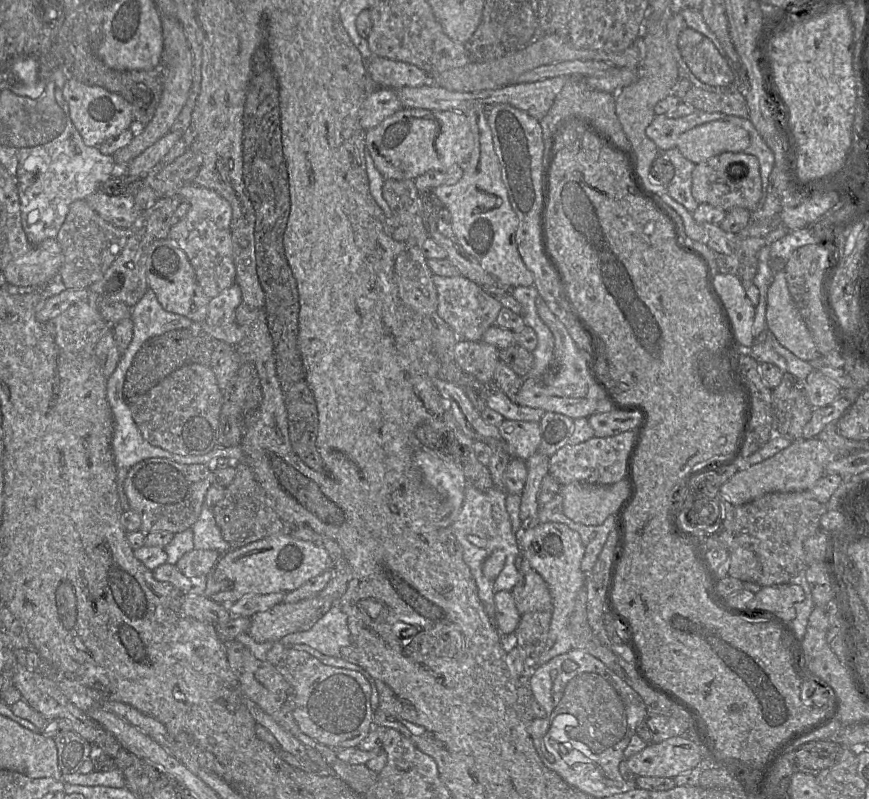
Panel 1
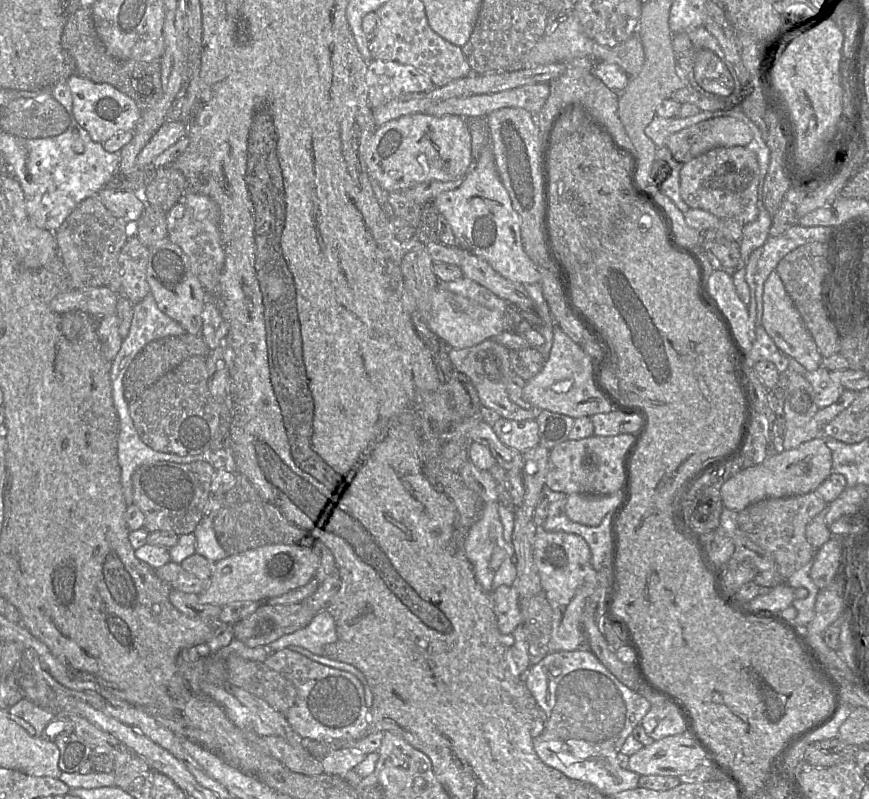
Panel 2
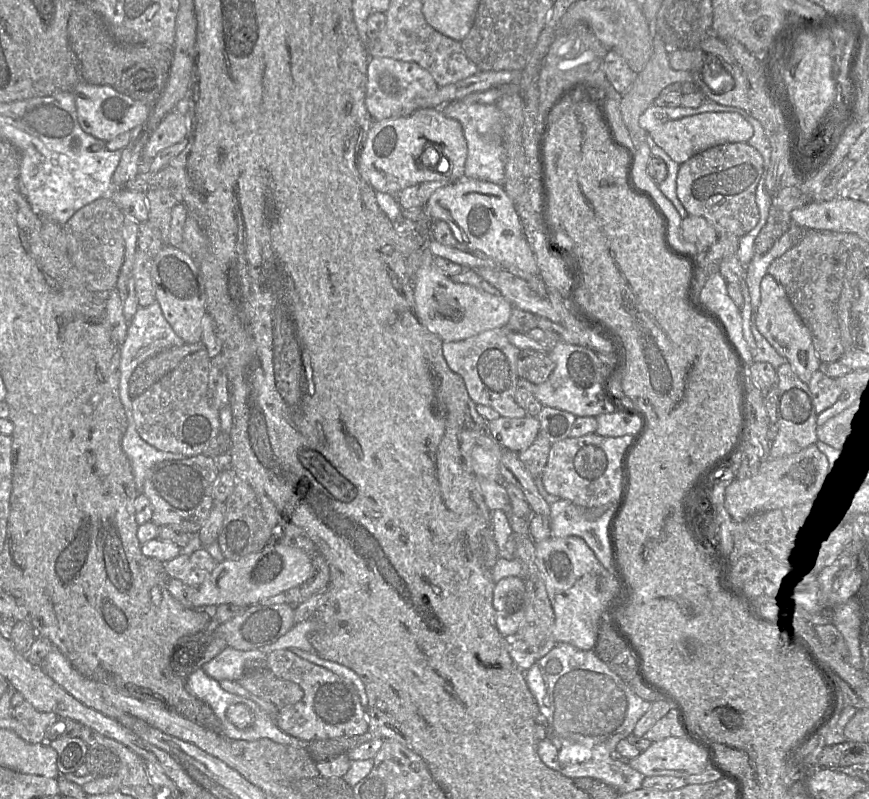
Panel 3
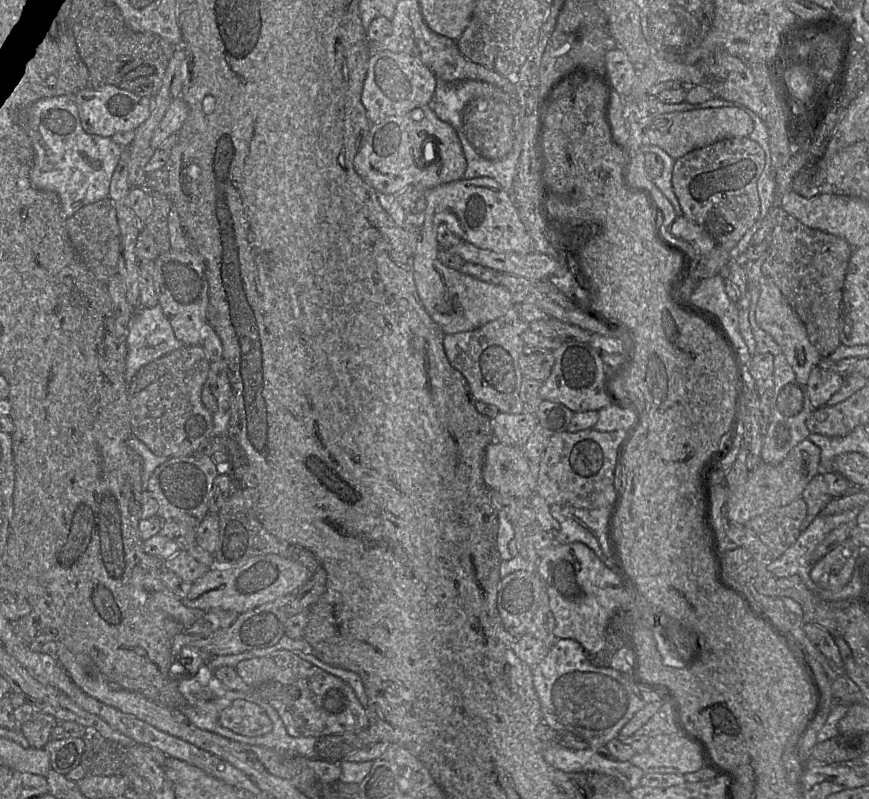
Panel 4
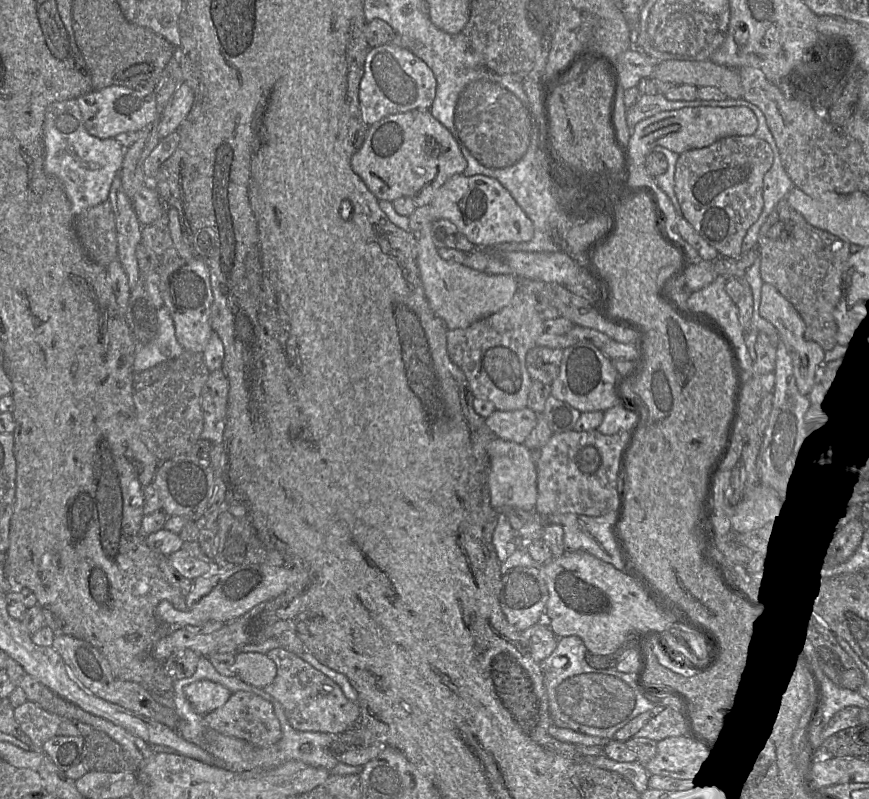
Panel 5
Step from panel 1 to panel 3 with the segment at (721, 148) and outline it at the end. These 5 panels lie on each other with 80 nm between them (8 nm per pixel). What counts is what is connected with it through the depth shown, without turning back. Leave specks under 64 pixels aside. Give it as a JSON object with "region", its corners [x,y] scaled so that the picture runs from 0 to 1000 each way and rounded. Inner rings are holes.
{"region":[[[814,140],[769,151],[746,165],[748,178],[762,185],[778,204],[785,205],[796,195],[818,184],[847,178],[861,178],[868,169],[865,156],[847,140]]]}

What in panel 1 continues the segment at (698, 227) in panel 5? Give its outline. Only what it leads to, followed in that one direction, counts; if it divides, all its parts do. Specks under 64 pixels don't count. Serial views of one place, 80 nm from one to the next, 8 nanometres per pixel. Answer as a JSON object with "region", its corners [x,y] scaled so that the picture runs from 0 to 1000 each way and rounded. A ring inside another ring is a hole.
{"region":[[[833,190],[801,205],[796,215],[795,240],[804,255],[817,255],[835,265],[845,259],[868,264],[876,248],[873,204],[869,195],[856,190]]]}

